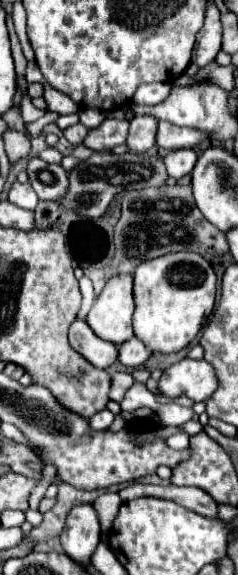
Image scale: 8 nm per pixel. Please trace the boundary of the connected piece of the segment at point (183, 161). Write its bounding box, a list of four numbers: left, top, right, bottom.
[165,148,197,178]

